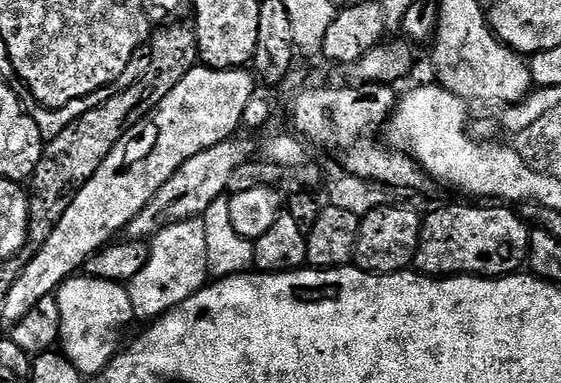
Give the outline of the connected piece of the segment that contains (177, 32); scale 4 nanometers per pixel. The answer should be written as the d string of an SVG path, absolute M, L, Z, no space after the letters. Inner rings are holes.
M161 24L157 28L160 30L151 34L148 49L150 63L140 80L126 87L126 91L113 93L110 99L106 99L106 103L94 107L94 111L86 111L86 115L74 119L74 123L70 123L70 127L66 127L62 135L51 138L45 144L42 159L37 163L36 170L30 178L29 246L39 247L46 239L50 239L54 227L58 227L58 219L66 215L66 207L70 207L74 195L78 195L78 191L92 178L94 171L102 167L106 155L114 151L118 139L122 139L122 135L134 123L150 115L150 111L158 107L158 103L162 103L162 99L166 99L166 95L170 95L170 91L174 91L178 83L182 83L187 73L196 68L200 61L200 48L196 42L195 28L191 24L172 24Z

